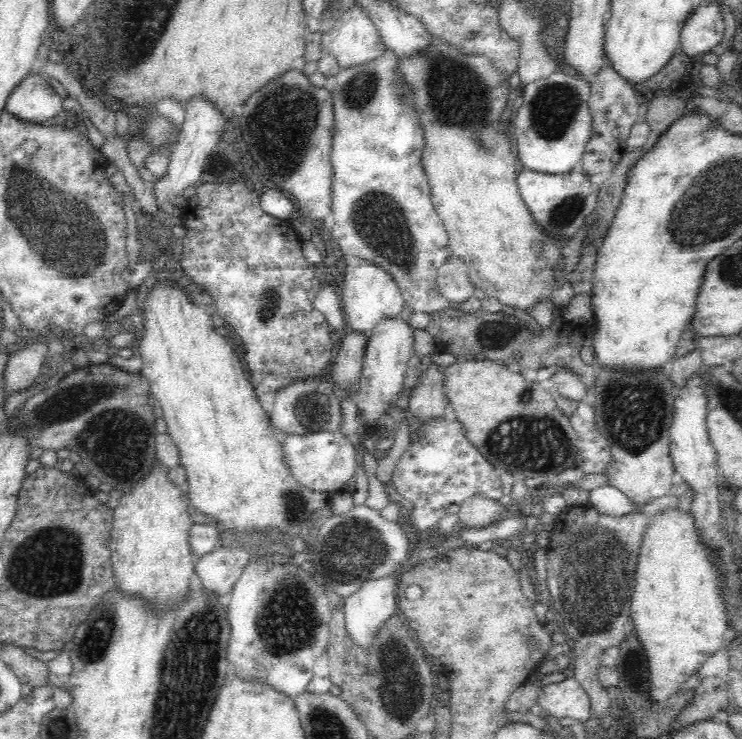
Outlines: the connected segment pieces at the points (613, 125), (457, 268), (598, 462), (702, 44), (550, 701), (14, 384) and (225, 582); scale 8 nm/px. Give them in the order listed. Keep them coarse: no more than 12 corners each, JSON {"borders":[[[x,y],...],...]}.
{"borders":[[[610,68],[594,76],[592,136],[578,166],[616,170],[641,103]],[[452,253],[438,269],[438,289],[452,306],[472,296],[469,268]],[[551,395],[577,432],[577,467],[585,474],[611,464],[608,439],[594,409]],[[716,3],[697,7],[682,28],[678,52],[710,52],[725,28]],[[568,672],[544,686],[537,704],[545,714],[589,718],[589,698]],[[48,339],[22,346],[5,362],[4,393],[41,377]],[[218,547],[195,561],[200,587],[230,596],[250,547]]]}

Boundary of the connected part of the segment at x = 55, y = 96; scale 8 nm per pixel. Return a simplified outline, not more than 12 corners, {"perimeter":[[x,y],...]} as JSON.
{"perimeter":[[35,69],[11,91],[6,111],[49,123],[63,98]]}

